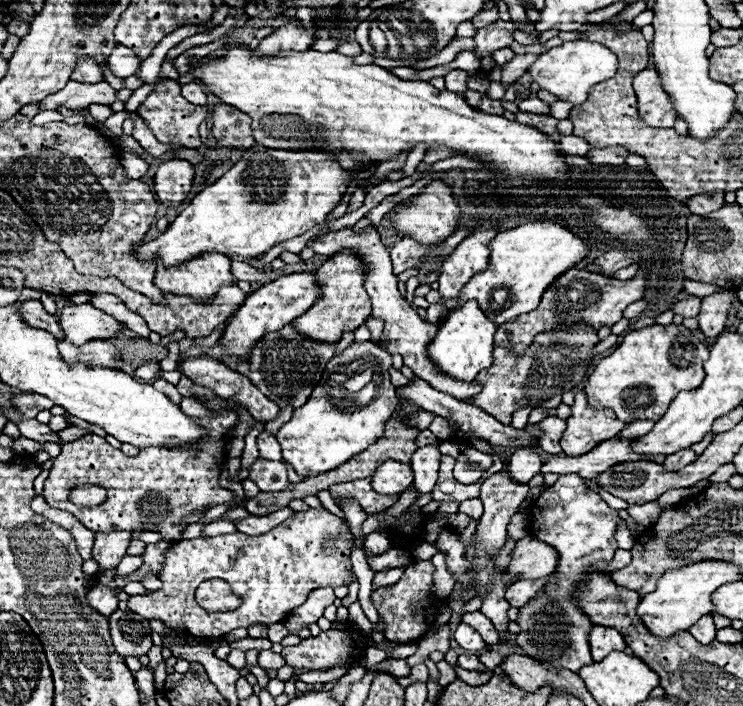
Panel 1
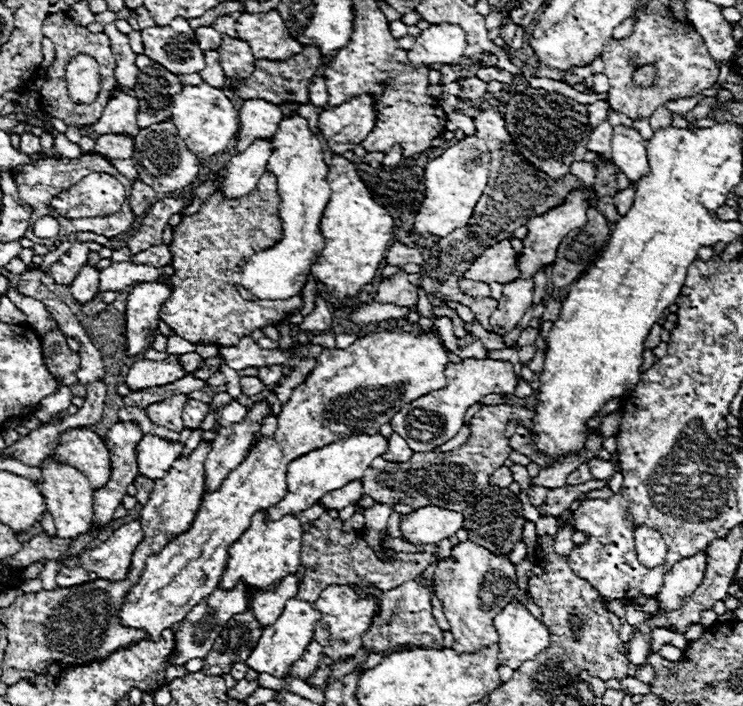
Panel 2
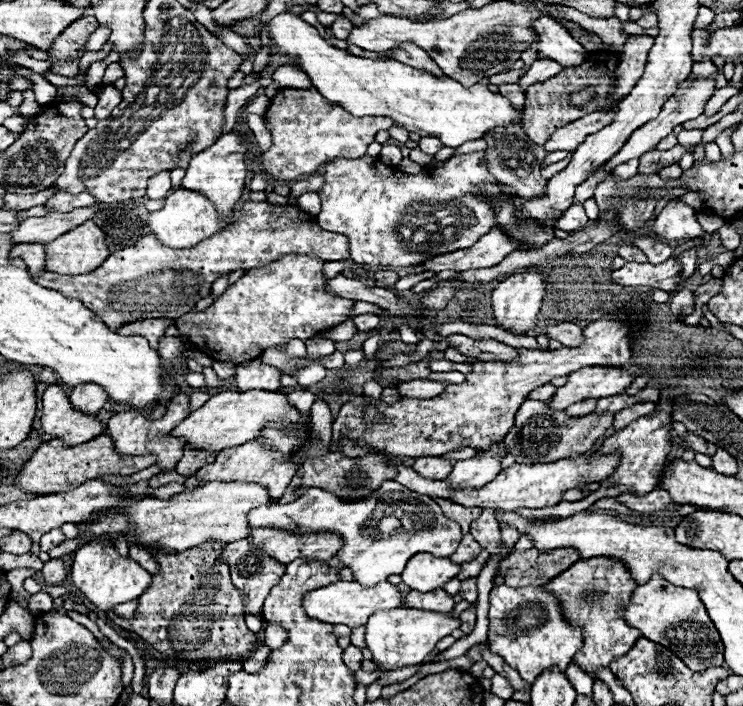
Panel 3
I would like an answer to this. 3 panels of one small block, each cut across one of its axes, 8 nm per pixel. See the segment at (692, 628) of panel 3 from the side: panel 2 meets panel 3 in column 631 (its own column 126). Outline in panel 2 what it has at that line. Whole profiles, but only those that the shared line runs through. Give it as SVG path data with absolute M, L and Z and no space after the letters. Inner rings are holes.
M376 332L344 350L326 348L316 358L316 368L308 380L296 386L290 400L282 404L276 436L260 440L218 492L202 496L200 510L188 532L146 560L138 584L130 588L122 606L122 624L144 628L150 640L158 640L162 630L184 620L218 586L228 562L228 546L248 528L250 518L284 498L284 476L292 460L336 440L346 440L348 436L378 434L380 426L390 422L404 404L446 386L444 370L448 362L438 332L424 332L422 336L410 332ZM204 576L206 584L200 582Z

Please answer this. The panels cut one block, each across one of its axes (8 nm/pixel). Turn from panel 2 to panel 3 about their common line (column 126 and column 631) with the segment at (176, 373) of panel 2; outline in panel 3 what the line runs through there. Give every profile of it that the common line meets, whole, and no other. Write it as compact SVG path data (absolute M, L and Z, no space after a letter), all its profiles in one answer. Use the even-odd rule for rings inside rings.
M580 368L568 376L568 382L560 386L548 404L554 410L566 410L570 404L586 398L620 396L634 384L634 376L624 368Z

